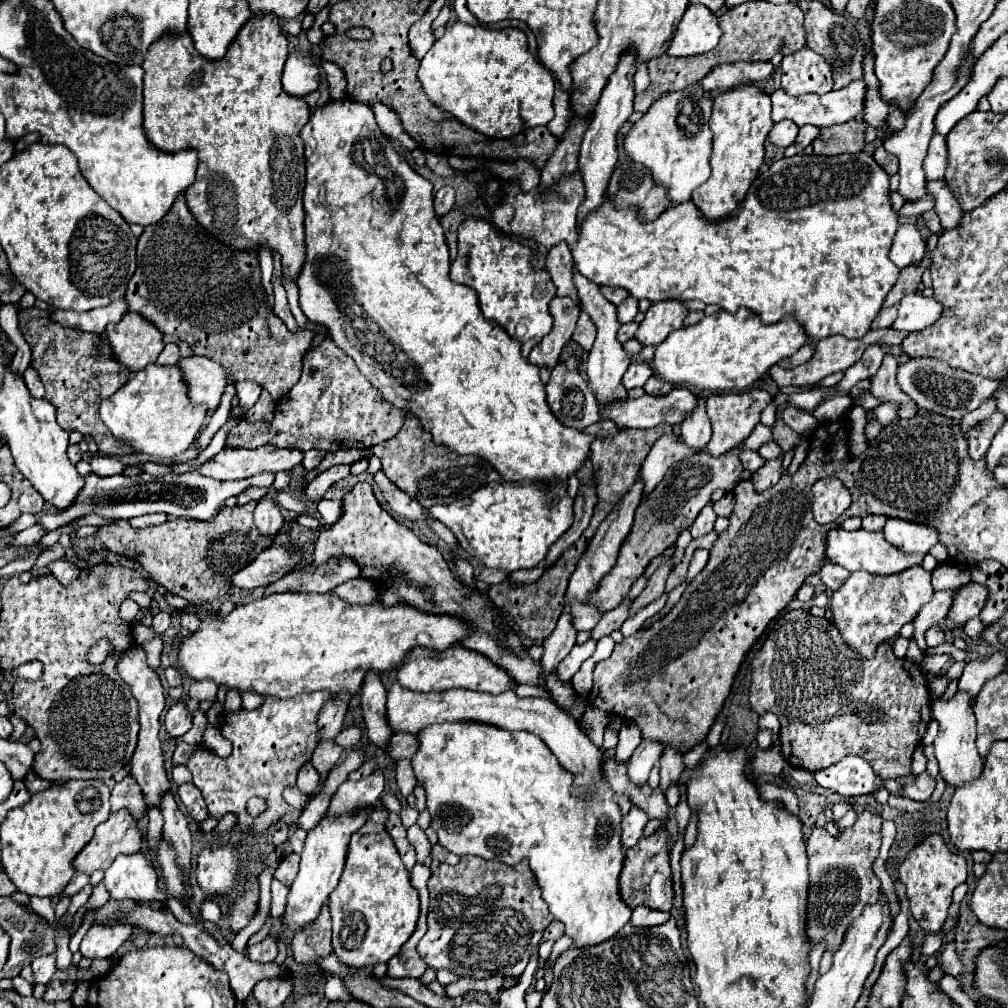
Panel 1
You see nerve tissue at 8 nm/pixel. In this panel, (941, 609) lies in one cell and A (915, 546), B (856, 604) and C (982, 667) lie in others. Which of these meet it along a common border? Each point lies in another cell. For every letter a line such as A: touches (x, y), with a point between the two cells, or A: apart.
A: apart
B: touches (923, 606)
C: apart

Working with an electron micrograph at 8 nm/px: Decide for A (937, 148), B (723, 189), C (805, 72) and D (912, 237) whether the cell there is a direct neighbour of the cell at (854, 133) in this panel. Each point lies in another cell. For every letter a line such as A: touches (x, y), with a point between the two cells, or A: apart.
A: apart
B: apart
C: apart
D: apart

